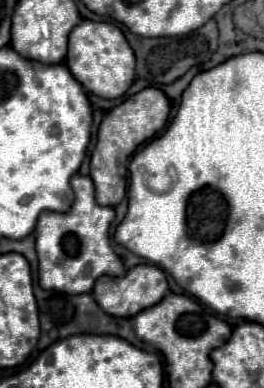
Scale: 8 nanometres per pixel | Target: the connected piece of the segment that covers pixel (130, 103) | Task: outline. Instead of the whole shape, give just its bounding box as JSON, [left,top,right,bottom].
[90,86,170,206]

